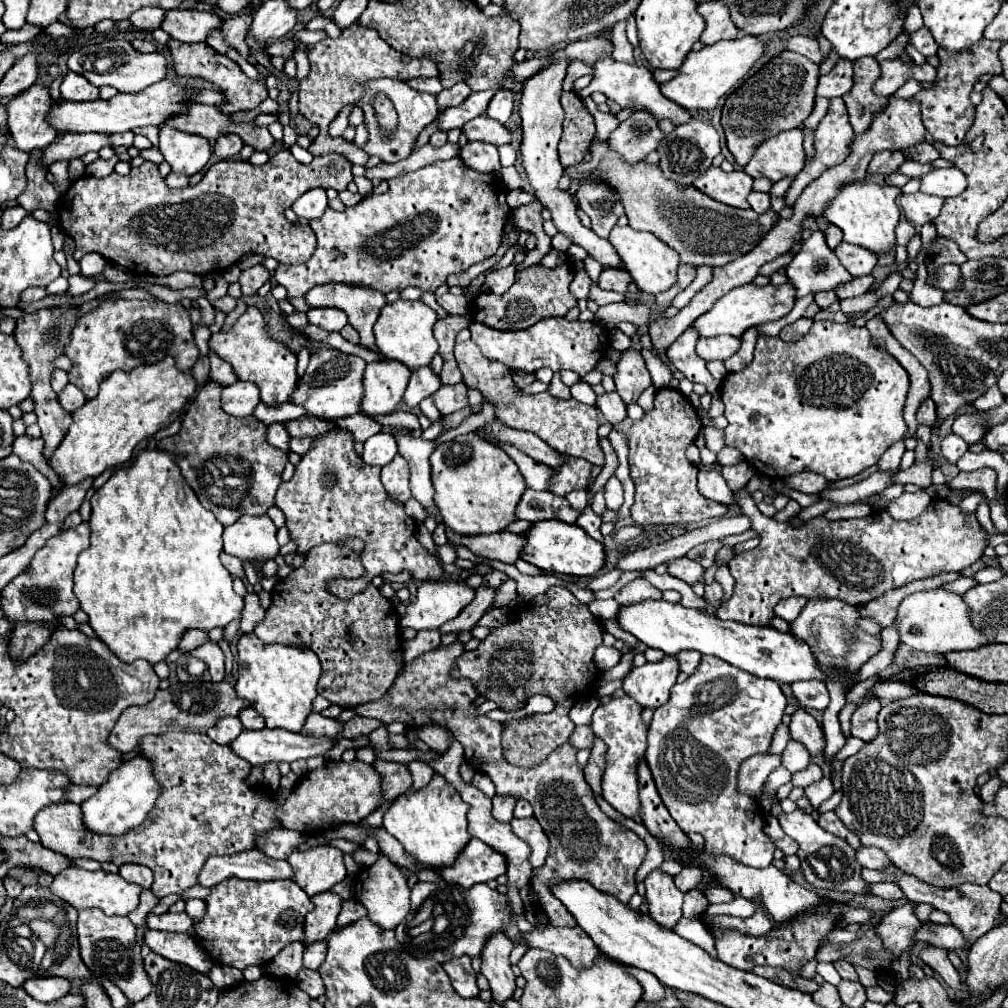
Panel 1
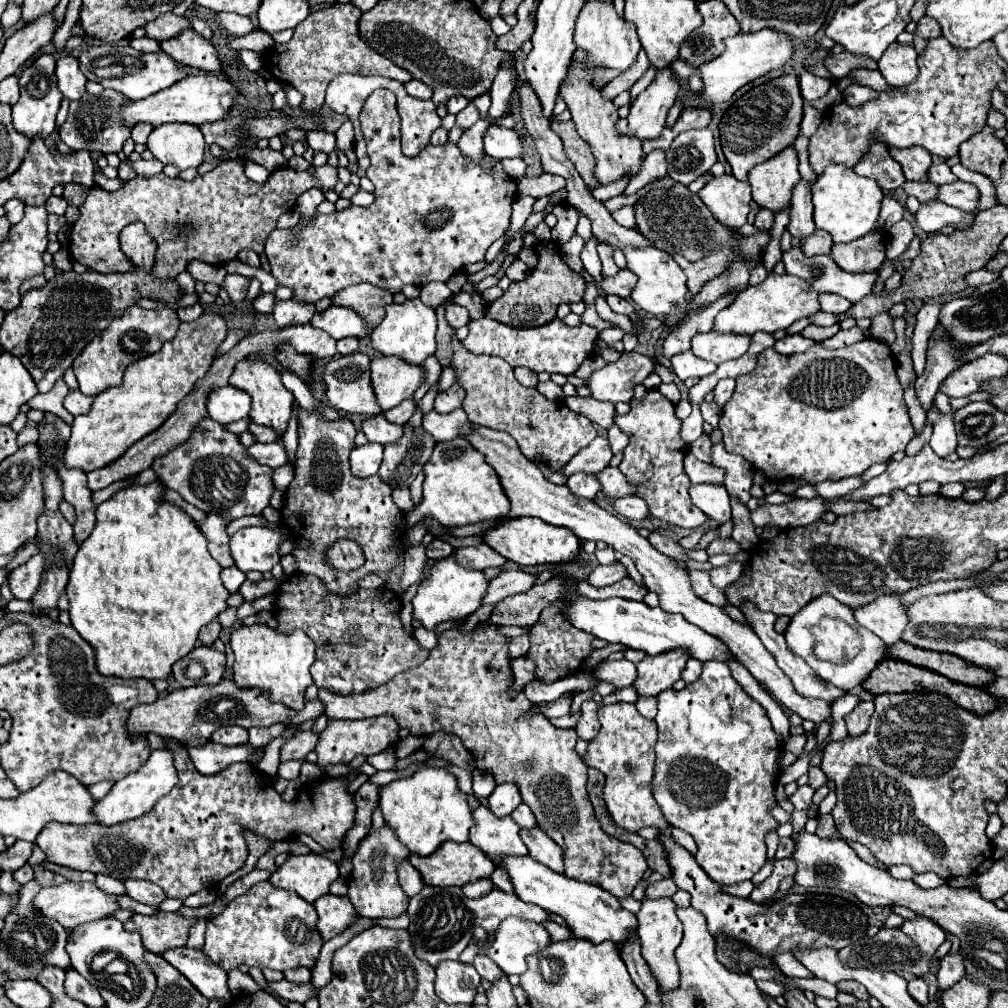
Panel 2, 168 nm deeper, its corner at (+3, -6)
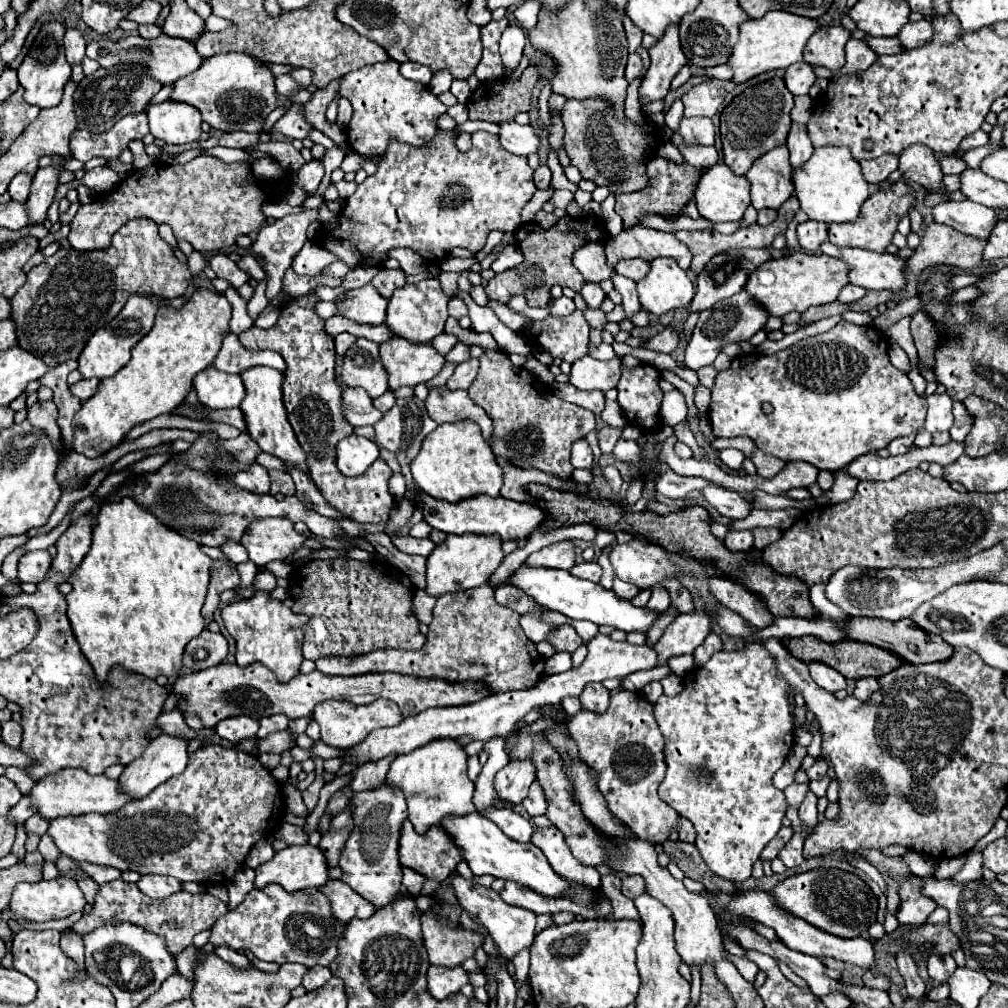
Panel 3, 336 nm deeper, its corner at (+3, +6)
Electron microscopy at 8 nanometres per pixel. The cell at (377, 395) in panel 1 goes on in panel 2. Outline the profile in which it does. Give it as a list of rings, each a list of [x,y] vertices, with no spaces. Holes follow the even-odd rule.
[[[379,356],[371,360],[371,382],[383,412],[411,398],[423,380],[423,366],[407,364],[397,356]]]

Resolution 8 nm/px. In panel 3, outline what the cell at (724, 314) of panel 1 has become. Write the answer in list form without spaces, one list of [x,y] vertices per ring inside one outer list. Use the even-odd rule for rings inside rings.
[[[795,252],[791,256],[783,256],[779,260],[769,260],[763,268],[751,272],[745,292],[765,308],[769,316],[785,316],[789,312],[805,312],[809,306],[821,306],[837,300],[839,288],[847,284],[849,266],[843,260],[825,256],[825,254],[805,254]]]

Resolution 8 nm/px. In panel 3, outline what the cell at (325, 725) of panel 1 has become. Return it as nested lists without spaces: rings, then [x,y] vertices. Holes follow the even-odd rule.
[[[289,730],[273,732],[271,736],[257,740],[257,744],[259,744],[259,754],[261,754],[261,752],[283,754],[285,750],[289,750],[289,748],[293,748],[293,746],[295,746],[295,740],[297,740],[297,738],[295,738]]]

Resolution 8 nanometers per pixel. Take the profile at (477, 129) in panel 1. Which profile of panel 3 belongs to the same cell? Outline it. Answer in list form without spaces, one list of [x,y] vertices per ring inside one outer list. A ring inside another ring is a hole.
[[[511,120],[499,124],[499,128],[499,142],[507,152],[527,156],[539,150],[539,136],[531,126],[521,126]]]

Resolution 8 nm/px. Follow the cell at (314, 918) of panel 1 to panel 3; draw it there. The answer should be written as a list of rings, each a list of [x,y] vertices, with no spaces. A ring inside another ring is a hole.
[[[327,880],[319,890],[327,896],[331,912],[341,924],[347,924],[351,918],[369,918],[375,912],[375,906],[355,894],[343,880]]]

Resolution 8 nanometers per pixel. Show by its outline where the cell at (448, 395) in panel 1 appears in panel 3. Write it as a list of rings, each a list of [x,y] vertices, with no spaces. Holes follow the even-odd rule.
[[[469,358],[467,362],[459,364],[453,376],[447,380],[447,390],[467,390],[477,376],[477,368],[479,368],[477,358]]]

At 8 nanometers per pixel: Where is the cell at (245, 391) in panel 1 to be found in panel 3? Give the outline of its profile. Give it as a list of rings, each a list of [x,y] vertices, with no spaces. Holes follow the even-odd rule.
[[[209,366],[195,376],[193,388],[195,388],[201,404],[211,410],[235,408],[241,404],[241,400],[245,396],[241,376],[221,372],[215,366]]]

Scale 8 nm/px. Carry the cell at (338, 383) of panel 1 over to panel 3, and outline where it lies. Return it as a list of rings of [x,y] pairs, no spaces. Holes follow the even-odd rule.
[[[357,338],[357,342],[347,350],[341,384],[349,388],[365,388],[371,398],[379,398],[389,390],[387,372],[379,360],[379,346],[375,342]]]

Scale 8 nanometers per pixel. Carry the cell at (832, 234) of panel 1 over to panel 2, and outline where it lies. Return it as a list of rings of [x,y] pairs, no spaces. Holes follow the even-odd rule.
[[[815,230],[811,236],[807,236],[801,242],[801,250],[805,256],[817,256],[817,254],[829,254],[833,246],[831,236],[827,236],[827,232],[823,230]]]

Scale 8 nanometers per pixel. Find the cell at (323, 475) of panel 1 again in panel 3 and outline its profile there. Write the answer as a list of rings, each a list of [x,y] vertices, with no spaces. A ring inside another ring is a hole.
[[[311,294],[301,296],[295,304],[283,304],[281,318],[273,328],[263,330],[253,326],[239,334],[239,340],[249,350],[275,350],[287,362],[283,402],[289,414],[289,424],[293,426],[297,440],[307,454],[309,476],[327,504],[355,522],[379,524],[389,518],[395,504],[393,496],[389,494],[389,478],[393,472],[381,458],[373,462],[365,474],[355,478],[343,476],[335,464],[335,448],[339,440],[353,434],[353,426],[347,424],[343,416],[341,388],[335,382],[335,344],[323,330],[323,318],[315,316],[315,304],[317,298]]]

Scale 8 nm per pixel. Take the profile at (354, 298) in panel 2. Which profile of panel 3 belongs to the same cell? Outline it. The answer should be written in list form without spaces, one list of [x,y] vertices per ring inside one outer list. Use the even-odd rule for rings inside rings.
[[[381,268],[377,272],[377,276],[371,280],[371,284],[375,286],[375,290],[383,296],[383,298],[391,298],[395,288],[405,286],[405,272],[403,270],[389,270],[389,268]]]

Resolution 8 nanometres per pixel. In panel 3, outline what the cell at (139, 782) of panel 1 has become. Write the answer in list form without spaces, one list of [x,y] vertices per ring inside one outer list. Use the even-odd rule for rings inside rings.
[[[159,734],[155,740],[151,740],[149,748],[143,752],[141,758],[133,760],[125,766],[121,778],[119,778],[119,790],[127,794],[131,800],[145,798],[151,790],[155,790],[159,784],[167,782],[169,778],[181,774],[187,766],[187,740],[183,736],[169,736]]]

